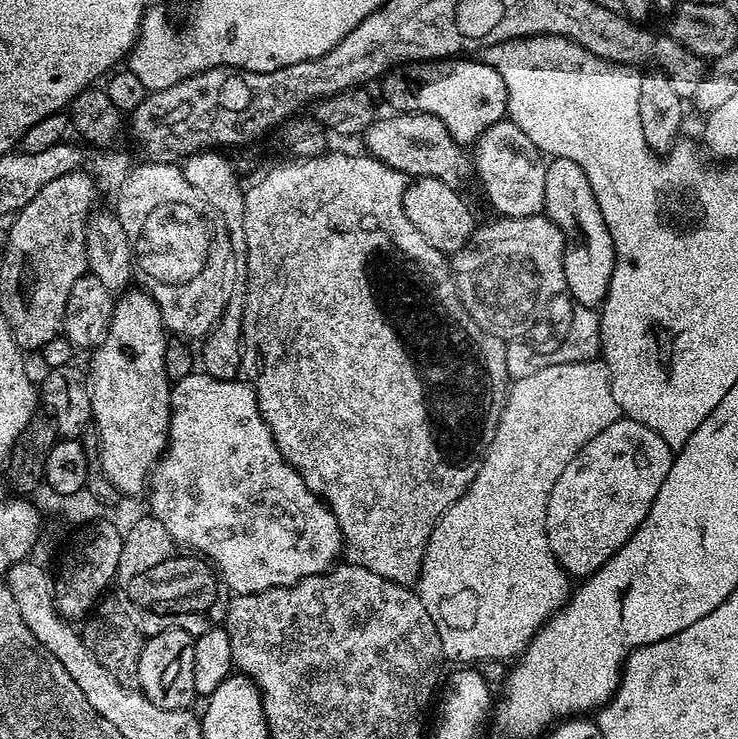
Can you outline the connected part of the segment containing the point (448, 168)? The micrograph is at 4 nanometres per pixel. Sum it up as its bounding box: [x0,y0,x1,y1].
[362,112,470,189]

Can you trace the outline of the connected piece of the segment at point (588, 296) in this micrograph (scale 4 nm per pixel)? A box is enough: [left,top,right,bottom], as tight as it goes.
[544,158,616,309]

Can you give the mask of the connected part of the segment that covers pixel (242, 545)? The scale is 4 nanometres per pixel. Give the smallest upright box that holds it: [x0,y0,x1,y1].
[147,370,342,596]

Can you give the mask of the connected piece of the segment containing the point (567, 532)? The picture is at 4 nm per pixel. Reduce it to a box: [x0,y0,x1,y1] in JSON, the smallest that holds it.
[546,418,673,577]

